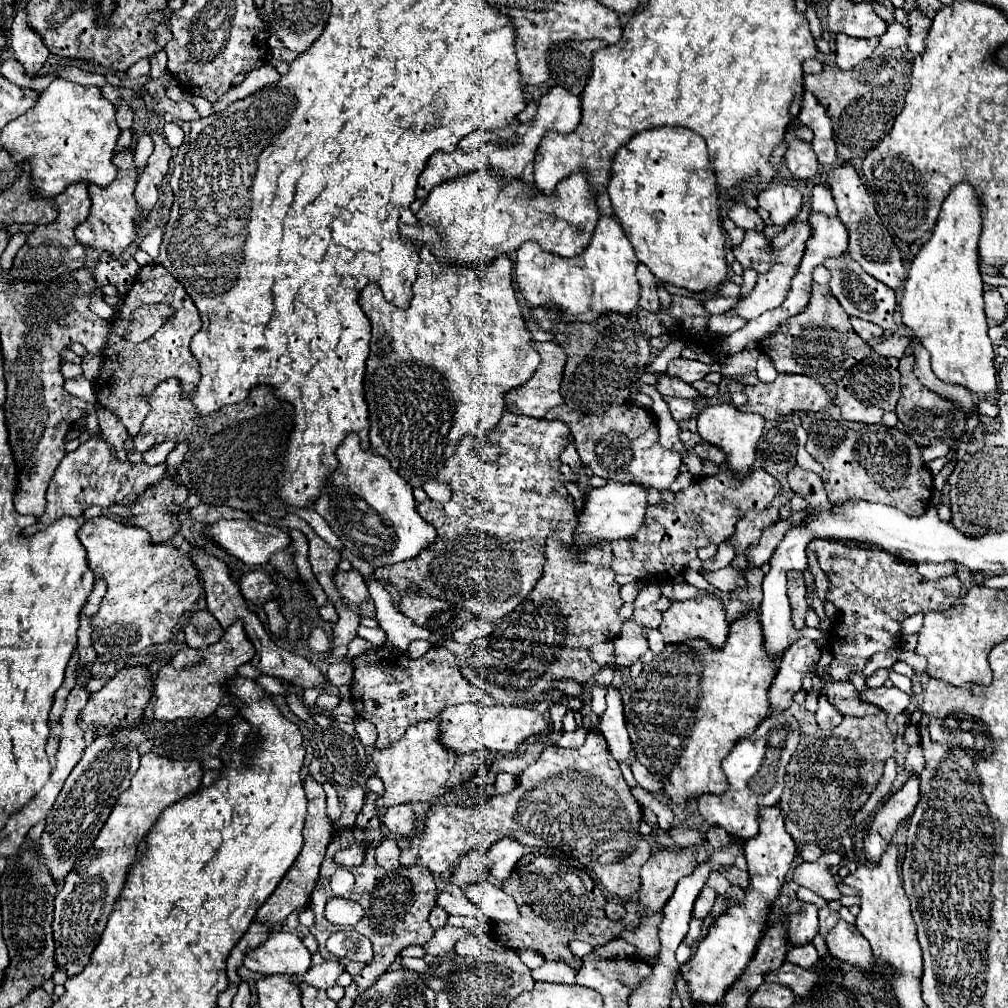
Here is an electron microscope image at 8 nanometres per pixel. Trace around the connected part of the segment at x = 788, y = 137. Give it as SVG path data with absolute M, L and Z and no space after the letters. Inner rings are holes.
M791 128L785 134L785 142L789 144L789 148L785 152L785 160L787 160L787 168L791 170L791 174L801 180L815 178L819 162L817 162L817 156L813 154L813 148L809 144L797 142Z

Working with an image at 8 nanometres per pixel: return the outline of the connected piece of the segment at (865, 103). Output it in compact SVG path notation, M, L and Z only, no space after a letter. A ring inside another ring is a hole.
M889 24L877 50L869 60L861 62L861 66L845 72L837 64L829 64L821 74L805 76L805 90L815 94L833 120L833 138L841 160L865 158L893 128L893 122L903 108L903 98L911 88L913 54L907 48L907 38L909 30L903 24Z

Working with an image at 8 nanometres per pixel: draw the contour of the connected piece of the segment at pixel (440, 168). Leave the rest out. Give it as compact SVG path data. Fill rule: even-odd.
M435 152L425 170L419 176L419 186L417 186L417 198L425 200L427 194L431 192L431 188L435 188L441 182L447 182L467 170L475 170L475 166L479 166L479 170L487 170L489 162L481 160L475 164L475 160L469 154L463 152L455 152L455 154L447 154L447 152Z

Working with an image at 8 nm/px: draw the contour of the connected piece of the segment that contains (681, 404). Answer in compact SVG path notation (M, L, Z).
M669 396L669 398L665 398L665 402L669 404L669 410L671 410L671 414L673 414L673 418L677 422L691 418L693 408L695 408L693 400L687 400L687 398L673 398L673 396Z

